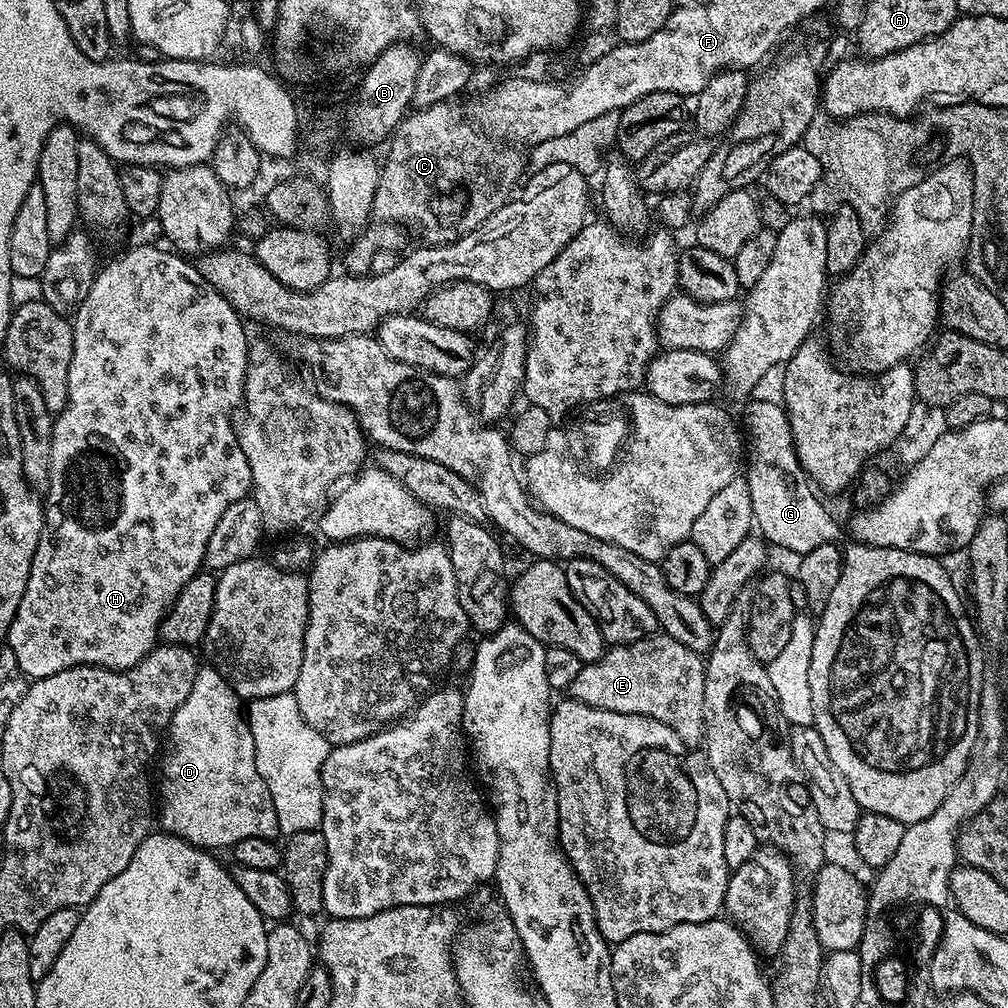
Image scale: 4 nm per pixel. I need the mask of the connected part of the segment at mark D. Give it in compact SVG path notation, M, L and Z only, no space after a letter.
M211 666L201 667L194 678L194 686L190 686L190 694L182 706L174 714L174 718L168 724L166 729L166 748L168 744L168 753L164 756L164 765L160 772L164 777L158 780L158 824L163 831L172 836L177 836L183 840L189 840L200 848L217 850L216 848L231 849L233 844L242 842L242 838L266 838L267 840L276 840L281 835L278 826L278 814L274 814L274 802L270 798L270 790L266 790L266 782L262 782L262 774L258 774L258 766L255 765L254 754L254 734L248 725L247 715L242 711L241 697L237 696L232 685L224 679L221 672L216 671Z

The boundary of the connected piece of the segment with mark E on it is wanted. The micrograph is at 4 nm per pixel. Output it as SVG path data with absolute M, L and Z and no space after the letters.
M653 634L633 644L618 644L609 647L604 655L578 670L578 678L570 682L566 692L571 699L586 706L598 706L602 710L614 710L618 714L649 716L676 731L685 744L696 746L705 739L704 734L704 665L701 653L682 646L674 638Z

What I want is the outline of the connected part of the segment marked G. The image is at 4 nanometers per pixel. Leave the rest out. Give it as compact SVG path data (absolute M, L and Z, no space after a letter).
M753 398L748 402L740 422L746 437L746 458L749 458L744 477L750 486L753 523L757 531L769 545L784 548L795 556L837 541L840 528L818 500L819 495L797 458L788 413L783 405Z

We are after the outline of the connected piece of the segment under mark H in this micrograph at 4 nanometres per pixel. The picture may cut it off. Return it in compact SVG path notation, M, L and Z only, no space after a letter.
M140 244L117 260L110 261L105 268L103 265L97 271L86 298L74 310L74 354L70 358L68 401L63 412L55 417L50 478L46 489L48 500L46 496L44 504L44 529L38 538L38 550L34 550L26 594L22 594L22 602L18 602L6 641L7 647L12 647L17 666L21 668L17 669L32 680L41 680L67 668L76 668L79 664L119 670L133 668L142 662L142 658L157 647L160 623L168 607L178 598L182 586L186 586L186 582L201 571L214 526L230 504L247 497L251 491L249 462L246 454L242 453L232 420L232 412L243 405L245 372L248 369L250 339L244 333L243 319L230 306L230 302L226 302L226 298L222 298L222 294L218 294L218 290L214 290L214 286L202 278L191 259L164 248Z

